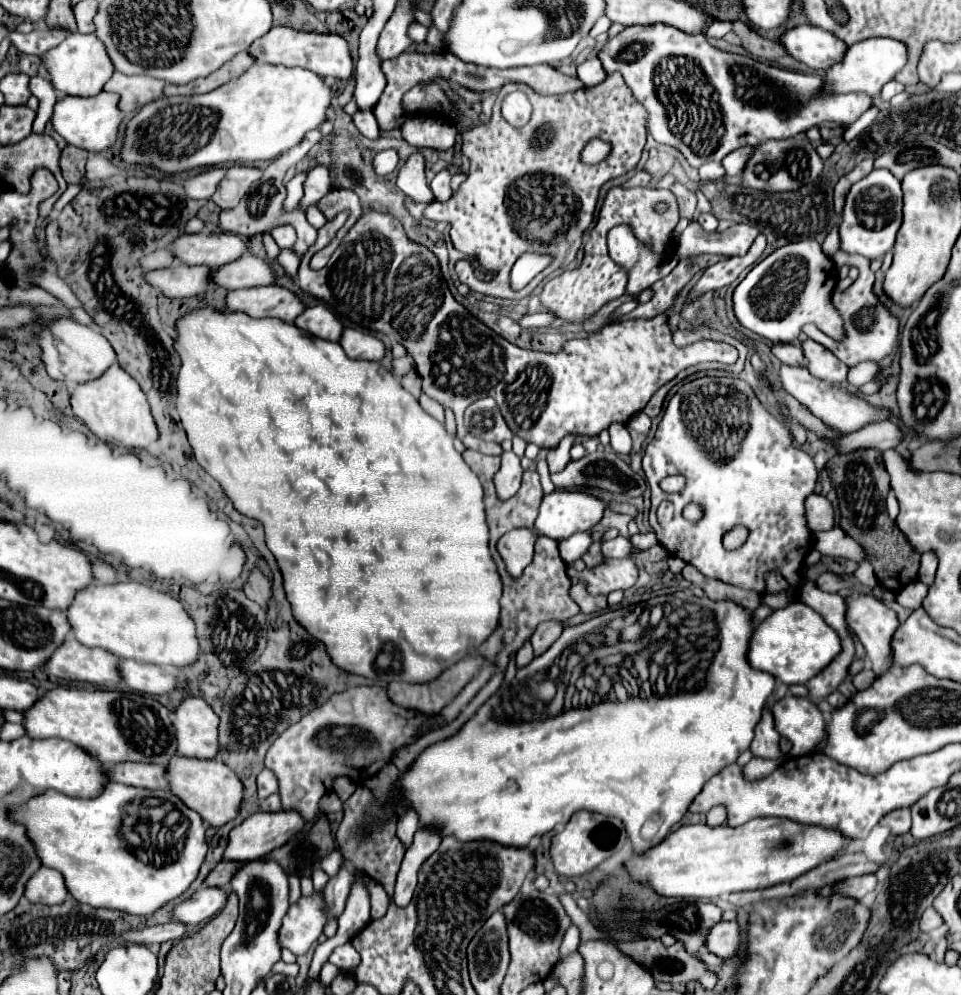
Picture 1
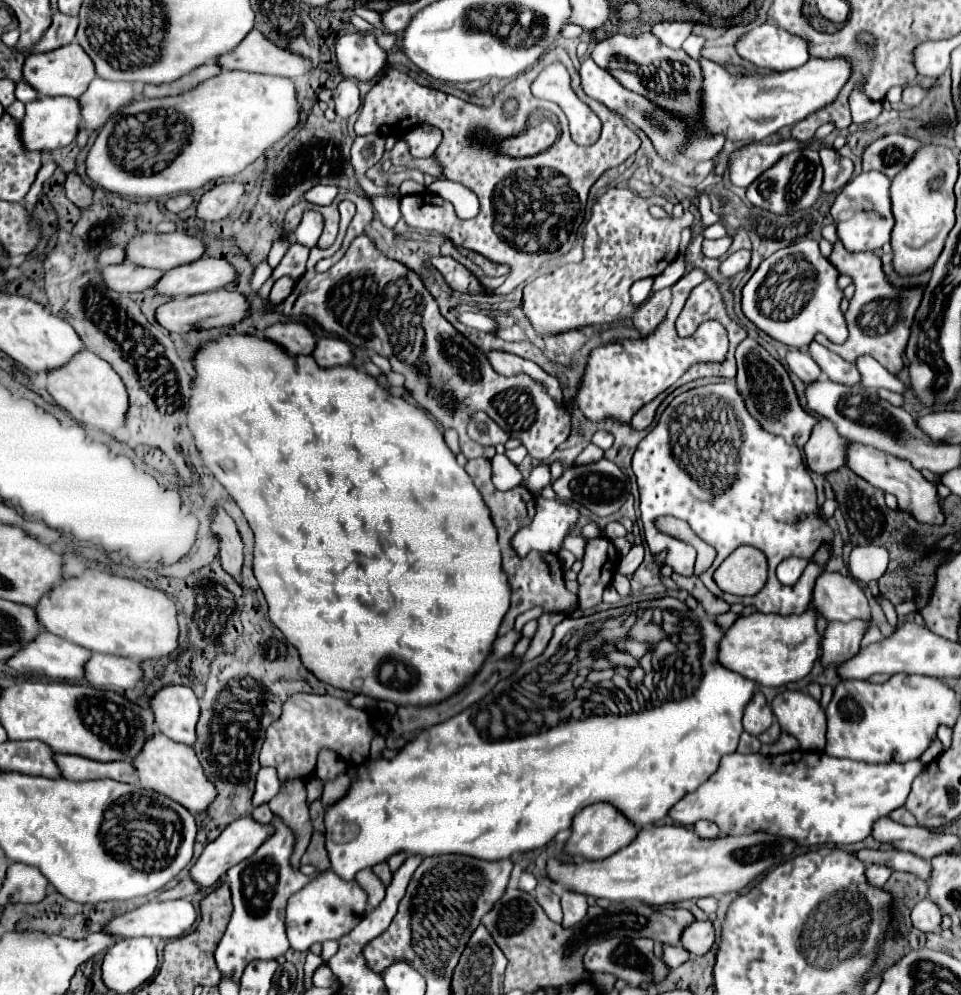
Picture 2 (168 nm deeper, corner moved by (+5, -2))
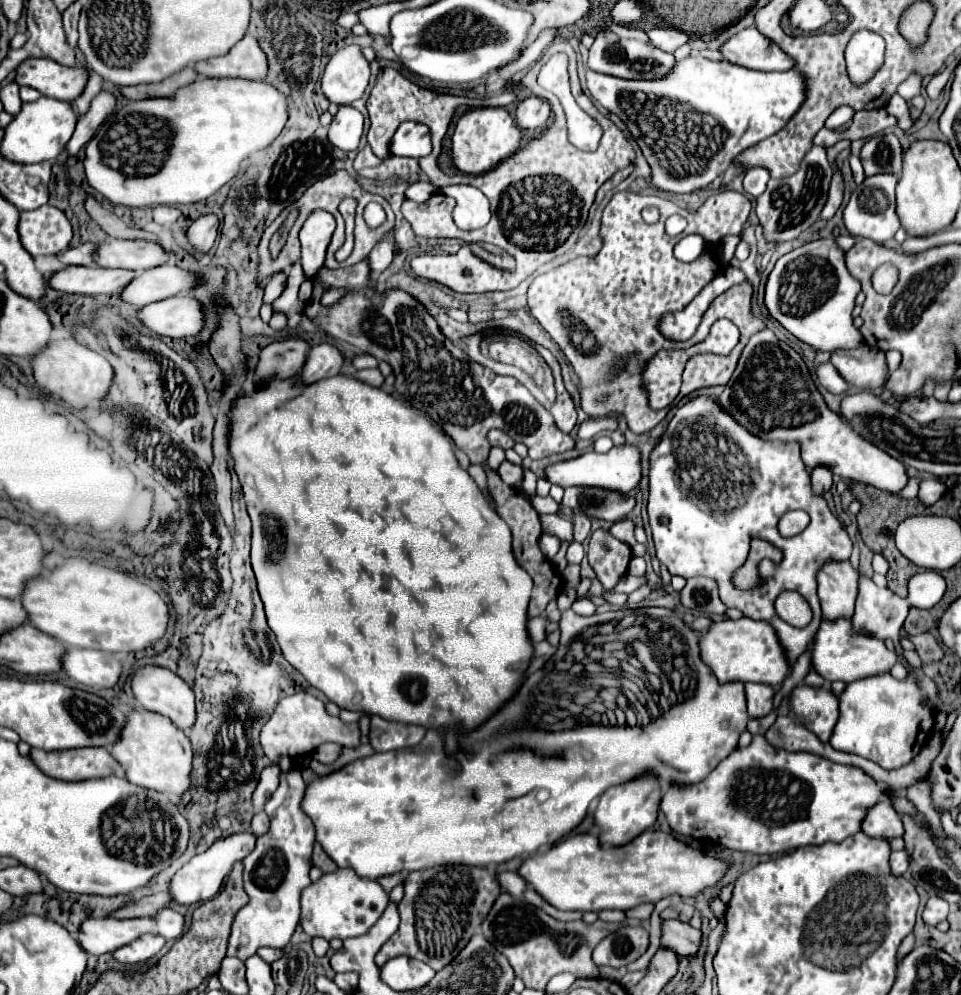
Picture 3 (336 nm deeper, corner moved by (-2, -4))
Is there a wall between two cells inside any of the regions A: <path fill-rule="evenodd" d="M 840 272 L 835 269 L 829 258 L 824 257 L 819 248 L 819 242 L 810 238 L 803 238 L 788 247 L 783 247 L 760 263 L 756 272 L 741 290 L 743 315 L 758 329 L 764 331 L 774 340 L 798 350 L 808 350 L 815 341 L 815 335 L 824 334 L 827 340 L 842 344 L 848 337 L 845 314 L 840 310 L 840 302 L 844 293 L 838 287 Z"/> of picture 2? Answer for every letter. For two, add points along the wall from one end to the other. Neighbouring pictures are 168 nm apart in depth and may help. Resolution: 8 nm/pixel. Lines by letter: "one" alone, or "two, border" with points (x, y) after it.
A: one

